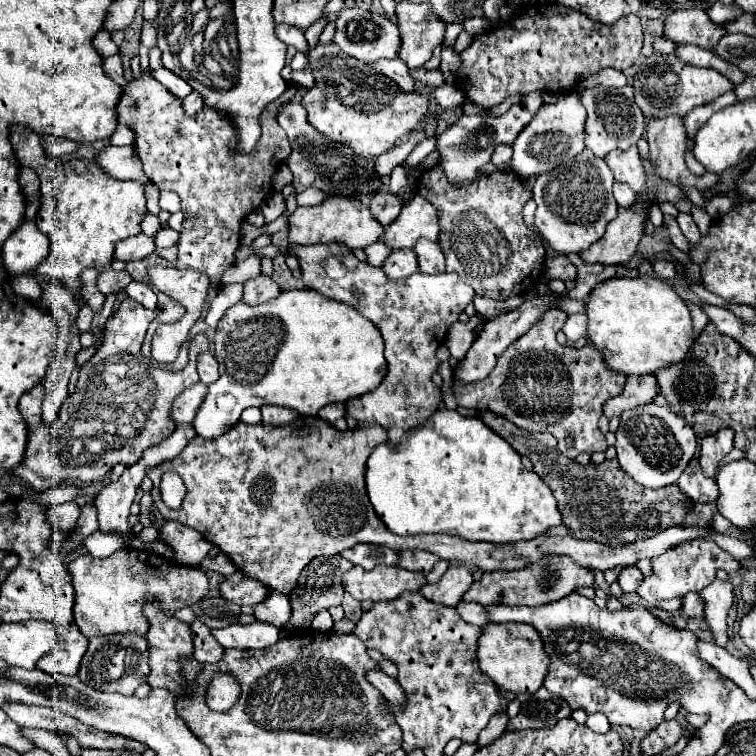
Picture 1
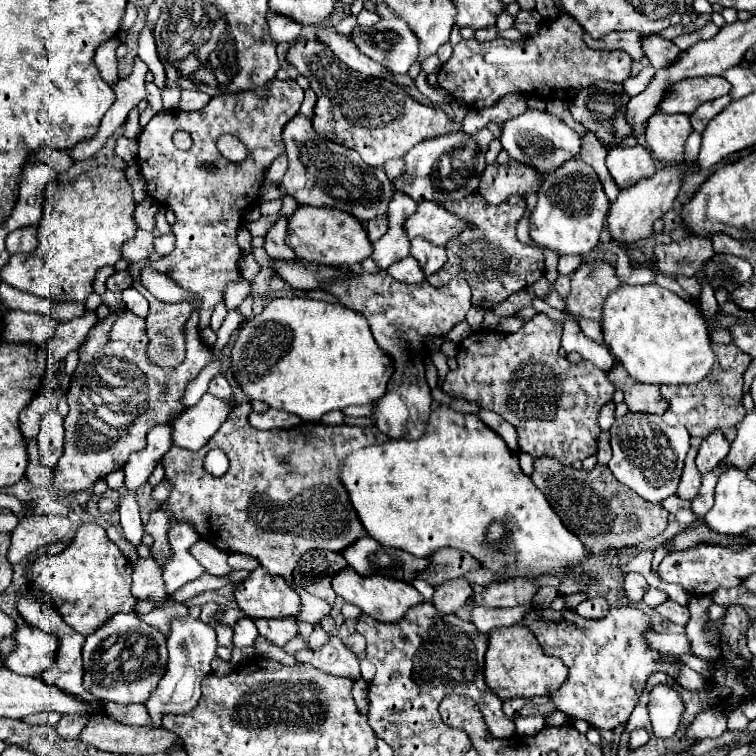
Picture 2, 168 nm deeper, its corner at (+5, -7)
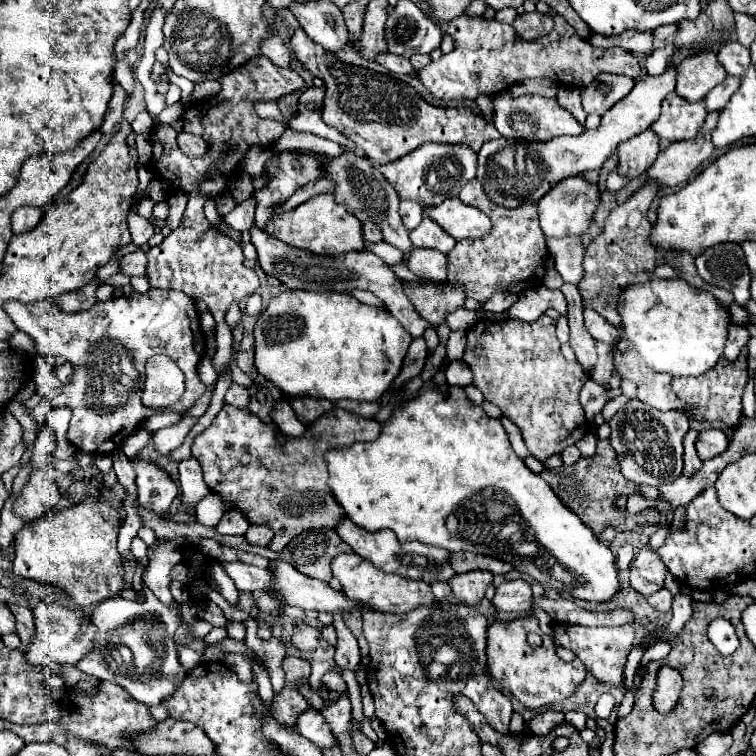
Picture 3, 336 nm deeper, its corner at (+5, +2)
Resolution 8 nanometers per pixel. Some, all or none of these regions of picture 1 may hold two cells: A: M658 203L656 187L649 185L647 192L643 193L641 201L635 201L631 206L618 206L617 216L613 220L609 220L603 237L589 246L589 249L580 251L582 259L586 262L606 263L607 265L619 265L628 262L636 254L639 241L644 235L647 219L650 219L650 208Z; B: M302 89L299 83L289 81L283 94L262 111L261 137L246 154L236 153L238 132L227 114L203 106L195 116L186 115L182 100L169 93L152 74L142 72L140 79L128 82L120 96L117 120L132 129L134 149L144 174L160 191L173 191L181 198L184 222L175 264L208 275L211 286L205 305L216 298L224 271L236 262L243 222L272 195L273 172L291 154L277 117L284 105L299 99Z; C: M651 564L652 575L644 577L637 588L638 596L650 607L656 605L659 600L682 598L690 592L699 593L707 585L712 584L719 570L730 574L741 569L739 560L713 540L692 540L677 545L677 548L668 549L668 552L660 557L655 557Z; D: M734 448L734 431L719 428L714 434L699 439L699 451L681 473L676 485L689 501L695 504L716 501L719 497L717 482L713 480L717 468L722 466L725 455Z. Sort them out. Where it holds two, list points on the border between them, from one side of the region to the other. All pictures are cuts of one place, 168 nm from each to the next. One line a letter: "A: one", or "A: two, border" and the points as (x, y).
A: one
B: one
C: one
D: two, border (697, 455), (702, 472), (712, 478)

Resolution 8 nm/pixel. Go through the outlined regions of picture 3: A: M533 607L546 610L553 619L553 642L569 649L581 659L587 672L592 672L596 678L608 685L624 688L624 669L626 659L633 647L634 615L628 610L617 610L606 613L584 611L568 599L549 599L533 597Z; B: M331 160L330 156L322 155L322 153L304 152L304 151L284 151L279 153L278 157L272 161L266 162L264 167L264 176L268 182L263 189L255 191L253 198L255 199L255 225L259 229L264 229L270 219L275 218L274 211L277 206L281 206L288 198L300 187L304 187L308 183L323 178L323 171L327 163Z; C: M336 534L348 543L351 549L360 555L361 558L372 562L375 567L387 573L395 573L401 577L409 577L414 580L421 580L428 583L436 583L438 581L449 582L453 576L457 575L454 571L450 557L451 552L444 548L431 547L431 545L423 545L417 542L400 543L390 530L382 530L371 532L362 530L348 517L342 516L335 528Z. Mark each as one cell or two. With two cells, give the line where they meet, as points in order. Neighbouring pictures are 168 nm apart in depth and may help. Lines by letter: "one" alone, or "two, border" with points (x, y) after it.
A: two, border (554, 623), (565, 622), (567, 624), (580, 624), (584, 626), (631, 624)
B: one
C: one

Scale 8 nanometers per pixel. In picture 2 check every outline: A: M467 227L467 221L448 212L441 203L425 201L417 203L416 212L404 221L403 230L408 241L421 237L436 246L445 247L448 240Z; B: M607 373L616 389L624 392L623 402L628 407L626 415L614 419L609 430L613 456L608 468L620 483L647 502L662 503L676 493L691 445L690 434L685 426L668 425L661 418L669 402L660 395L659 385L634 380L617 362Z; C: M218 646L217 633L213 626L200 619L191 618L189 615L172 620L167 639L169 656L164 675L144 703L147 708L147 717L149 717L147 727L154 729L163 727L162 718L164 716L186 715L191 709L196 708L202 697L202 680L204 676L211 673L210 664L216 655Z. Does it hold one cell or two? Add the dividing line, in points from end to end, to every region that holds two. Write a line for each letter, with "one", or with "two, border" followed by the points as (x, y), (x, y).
A: one
B: two, border (628, 411), (644, 412), (660, 415)
C: one

